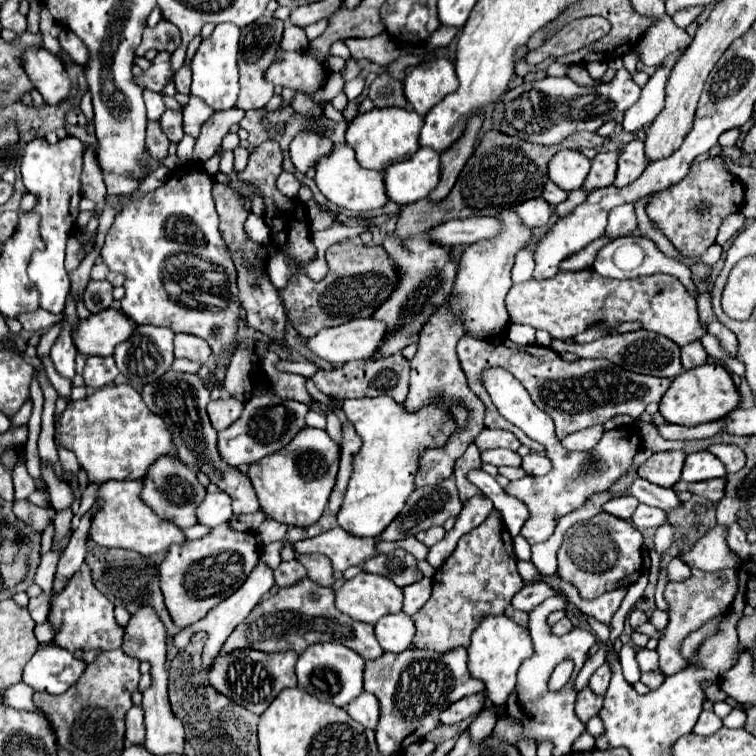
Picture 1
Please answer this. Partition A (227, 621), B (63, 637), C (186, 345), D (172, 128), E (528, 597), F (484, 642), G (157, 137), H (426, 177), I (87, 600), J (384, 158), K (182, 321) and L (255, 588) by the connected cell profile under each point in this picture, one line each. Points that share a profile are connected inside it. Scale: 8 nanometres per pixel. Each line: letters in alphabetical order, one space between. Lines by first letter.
A L
B I
C
D
E
F
G
H
J
K

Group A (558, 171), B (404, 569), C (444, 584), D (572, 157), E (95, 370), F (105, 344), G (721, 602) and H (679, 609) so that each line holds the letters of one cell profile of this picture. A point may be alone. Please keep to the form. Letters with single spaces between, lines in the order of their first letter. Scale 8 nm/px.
A D
B
C
E
F
G H

